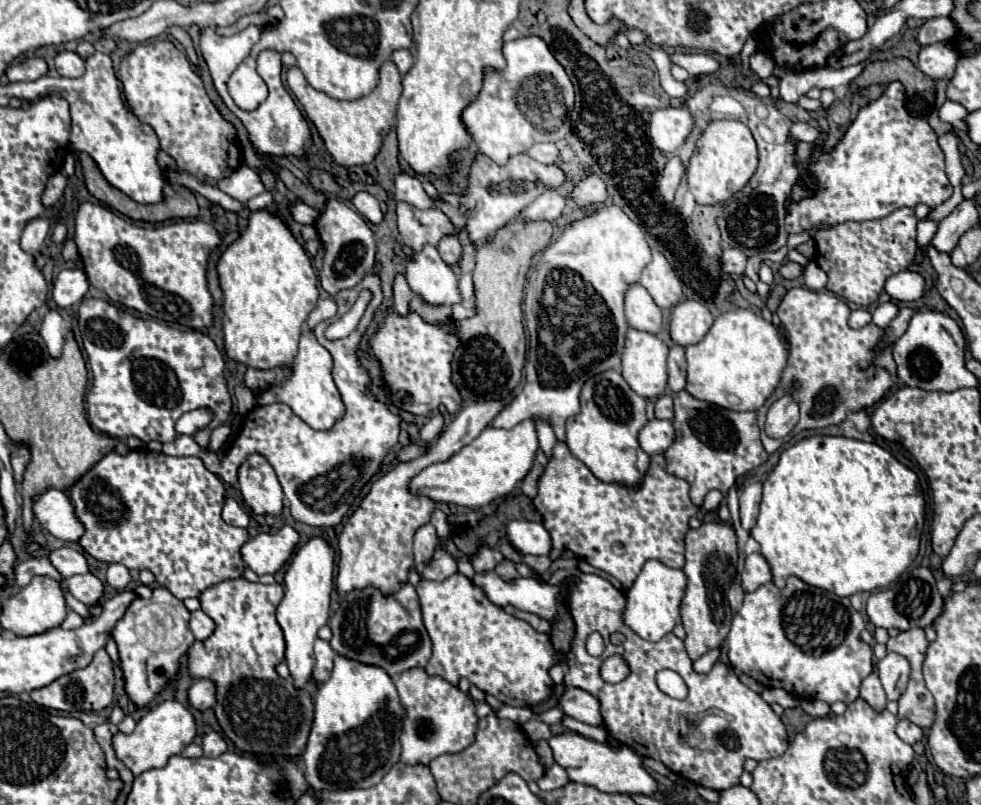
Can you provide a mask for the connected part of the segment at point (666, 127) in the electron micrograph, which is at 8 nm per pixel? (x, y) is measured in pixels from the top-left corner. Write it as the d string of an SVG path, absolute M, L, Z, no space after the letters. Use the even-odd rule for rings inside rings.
M669 107L651 115L649 133L653 143L665 153L677 153L693 131L693 115L685 107Z

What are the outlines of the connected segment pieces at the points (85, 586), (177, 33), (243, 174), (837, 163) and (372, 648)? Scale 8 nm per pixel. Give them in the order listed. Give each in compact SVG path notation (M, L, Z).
M93 573L71 575L63 579L63 583L69 589L69 593L85 605L95 605L103 595L103 583Z
M171 27L171 29L169 29L169 33L171 33L171 35L173 35L173 37L175 37L183 47L185 47L185 51L187 51L187 53L195 53L195 51L193 51L191 37L189 37L189 33L187 33L185 29L181 29L181 27Z
M245 165L235 169L229 177L219 179L217 187L223 193L227 193L227 195L231 195L231 197L235 197L235 199L239 199L243 203L247 203L251 197L265 191L265 185L261 183L259 173L255 169L251 169L251 167L245 167Z
M893 81L887 91L867 107L857 113L857 119L851 123L839 145L831 153L821 153L819 149L807 161L807 167L813 171L815 193L801 203L791 203L787 215L787 233L801 233L819 223L839 225L845 221L867 221L879 219L893 213L899 207L915 207L925 203L927 207L937 207L951 197L953 187L945 175L945 155L937 145L937 135L925 119L911 117L903 105L905 89L901 83Z
M409 583L389 597L383 597L377 589L357 589L345 595L329 619L329 627L333 631L331 647L335 653L363 665L381 667L389 677L397 677L413 667L425 667L431 657L431 639L421 621L419 597Z

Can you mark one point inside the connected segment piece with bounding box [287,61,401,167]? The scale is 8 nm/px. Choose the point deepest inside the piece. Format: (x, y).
(353, 131)

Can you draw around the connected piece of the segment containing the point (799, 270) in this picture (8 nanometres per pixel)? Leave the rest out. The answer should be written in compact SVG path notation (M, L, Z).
M789 261L789 263L785 263L785 265L779 269L779 273L781 273L785 279L797 279L797 277L803 275L803 267L801 267L799 263Z

